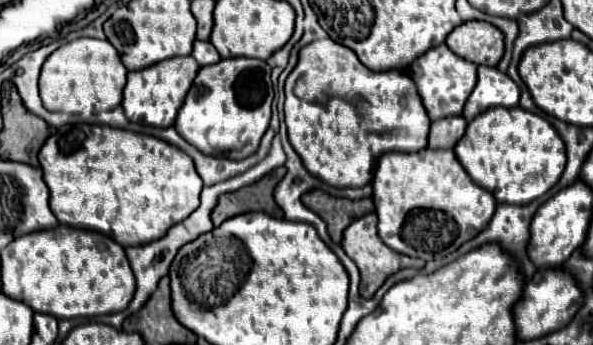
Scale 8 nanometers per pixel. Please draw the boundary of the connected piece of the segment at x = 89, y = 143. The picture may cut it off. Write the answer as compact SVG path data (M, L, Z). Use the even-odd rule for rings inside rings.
M86 123L64 125L52 137L46 139L46 143L42 145L42 149L38 153L38 161L40 161L42 173L44 173L44 181L50 189L50 209L56 215L56 219L62 225L68 225L68 227L78 227L78 229L104 233L104 235L112 237L116 243L120 243L122 247L126 247L126 245L144 245L144 243L150 243L150 241L156 241L156 239L164 237L170 227L174 227L176 223L190 217L190 213L194 213L200 205L200 191L202 191L204 183L202 183L200 175L196 173L194 161L182 149L176 149L174 145L168 145L166 141L160 141L160 139L150 137L150 135L140 135L140 133L134 133L134 131L114 129L114 127L106 127L106 125L86 125Z

